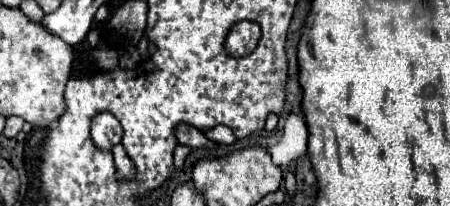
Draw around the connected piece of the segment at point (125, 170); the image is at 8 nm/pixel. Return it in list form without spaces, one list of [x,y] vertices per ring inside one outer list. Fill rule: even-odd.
[[[118,143],[112,147],[112,155],[114,155],[114,163],[116,163],[116,169],[118,169],[118,177],[120,179],[130,179],[134,177],[134,163],[130,161],[130,157],[126,155],[124,147]]]

